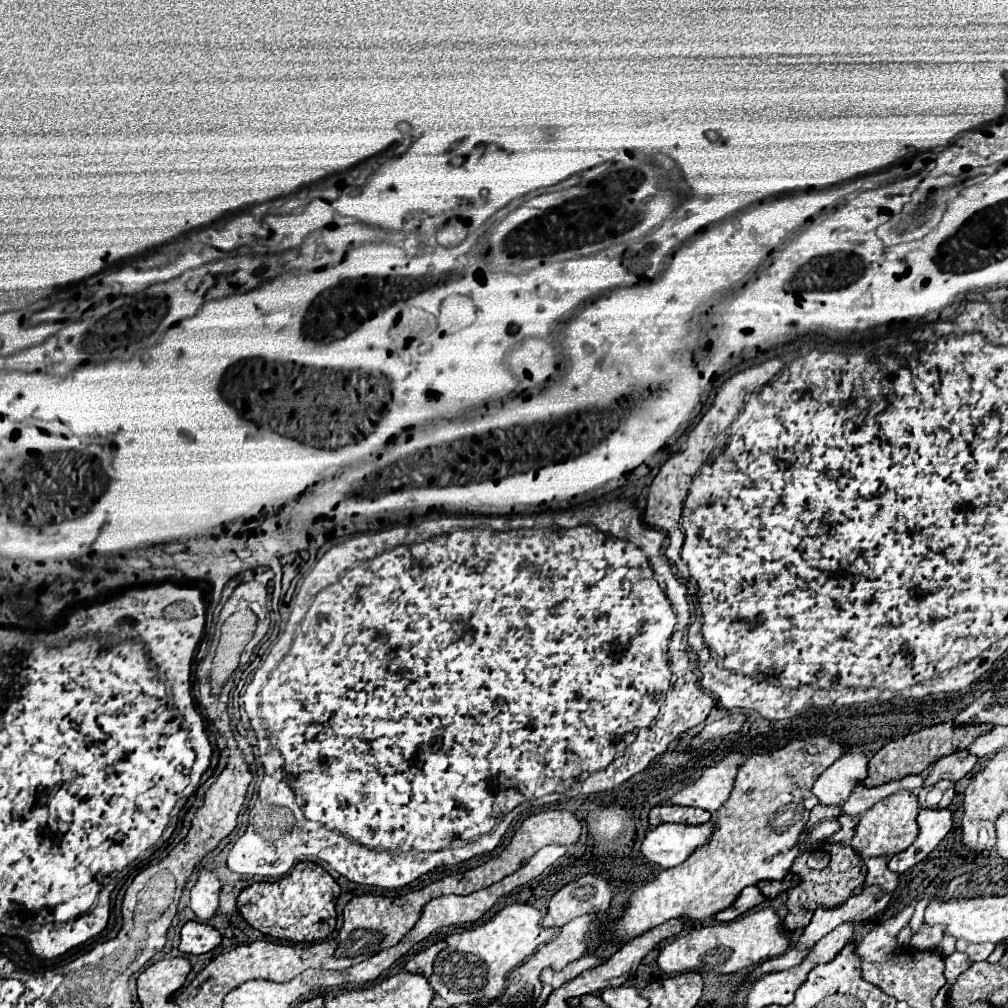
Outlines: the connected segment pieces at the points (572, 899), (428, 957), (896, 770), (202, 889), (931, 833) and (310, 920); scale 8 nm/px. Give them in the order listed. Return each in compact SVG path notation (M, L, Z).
M583 875L581 879L565 885L551 897L543 927L559 929L585 913L605 913L611 897L613 893L605 879L597 875Z
M439 941L439 943L433 943L431 947L419 951L417 955L413 955L407 963L407 971L409 973L419 973L423 977L429 977L431 971L433 971L433 959L435 955L445 947L445 941Z
M941 723L935 727L927 727L927 731L907 735L907 739L897 739L895 743L889 743L875 753L875 759L869 761L869 775L865 781L861 781L861 785L875 787L875 785L881 785L881 783L893 781L893 779L903 779L907 775L919 775L921 771L925 771L929 765L933 765L941 757L967 749L975 737L987 733L991 729L993 729L991 725L981 725L981 727L979 725L959 725L959 727L955 727L953 723Z
M203 869L199 873L197 883L191 889L191 909L201 921L207 921L217 911L217 899L219 899L221 883L215 873Z
M921 809L917 817L919 825L919 837L909 845L903 853L893 855L889 859L889 869L893 873L905 873L913 865L917 865L921 859L925 859L949 833L953 821L949 809Z
M301 861L287 877L277 881L259 881L243 889L237 897L237 907L241 917L261 933L291 941L291 943L311 943L325 939L335 929L335 903L339 897L337 881L317 863Z

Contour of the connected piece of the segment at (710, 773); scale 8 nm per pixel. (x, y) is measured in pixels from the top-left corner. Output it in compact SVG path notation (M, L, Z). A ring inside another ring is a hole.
M729 753L723 761L707 767L699 779L695 779L685 789L677 791L669 803L671 805L687 805L687 807L699 807L707 811L717 811L727 801L727 795L731 793L735 771L743 763L741 753Z

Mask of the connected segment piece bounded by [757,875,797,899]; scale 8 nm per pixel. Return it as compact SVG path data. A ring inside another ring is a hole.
M789 875L787 879L781 879L781 881L763 881L763 883L757 883L757 887L761 889L761 893L767 897L767 899L775 899L779 893L787 891L789 887L797 885L797 879L795 875Z

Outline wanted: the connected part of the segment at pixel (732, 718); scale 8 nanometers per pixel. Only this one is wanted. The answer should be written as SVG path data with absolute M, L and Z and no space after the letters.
M733 713L733 715L727 715L725 719L713 721L713 723L705 725L703 731L691 739L691 747L701 747L707 739L715 739L715 737L721 737L727 733L735 733L741 729L743 721L745 721L743 713Z

